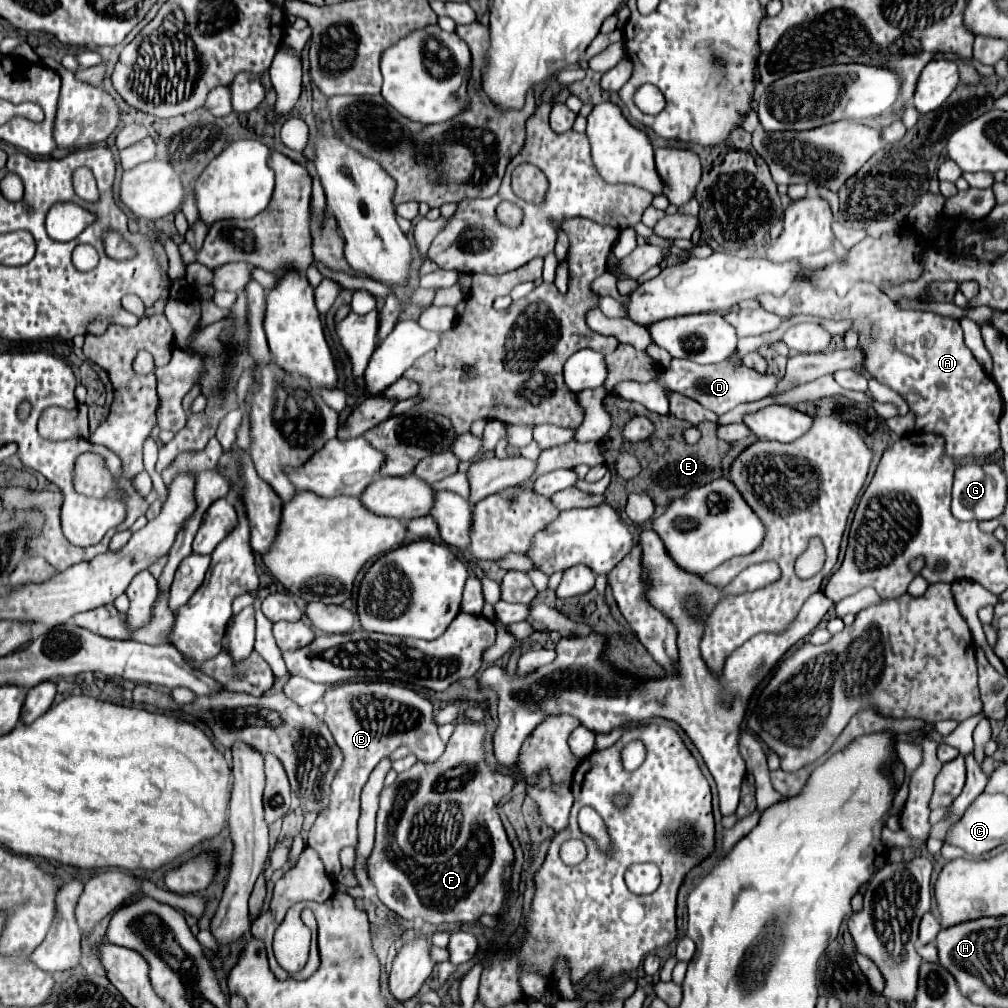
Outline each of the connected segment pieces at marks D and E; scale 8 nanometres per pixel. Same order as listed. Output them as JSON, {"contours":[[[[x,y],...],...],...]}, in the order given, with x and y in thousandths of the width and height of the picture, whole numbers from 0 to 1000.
{"contours":[[[[668,355],[666,365],[656,369],[656,371],[660,371],[660,381],[666,387],[676,389],[684,395],[689,395],[695,403],[703,405],[705,409],[709,409],[713,413],[727,407],[735,399],[747,399],[747,397],[755,397],[759,393],[765,393],[771,387],[773,379],[777,377],[777,373],[771,373],[771,371],[753,371],[745,365],[733,363],[725,355],[721,355],[715,361],[703,361],[703,363],[693,363],[693,361],[684,359],[684,357]]],[[[646,411],[644,415],[648,421],[650,421],[650,433],[660,437],[662,442],[666,444],[664,452],[660,452],[658,456],[652,456],[646,448],[644,448],[644,437],[636,437],[636,438],[622,438],[622,442],[632,442],[632,454],[636,456],[636,468],[626,474],[626,476],[618,476],[616,472],[608,472],[600,492],[602,492],[602,498],[608,500],[616,510],[620,510],[620,498],[622,498],[622,492],[624,488],[640,488],[648,494],[650,498],[650,512],[656,512],[662,502],[678,492],[682,486],[686,484],[693,484],[693,482],[699,482],[711,474],[717,474],[719,472],[719,466],[717,466],[717,454],[721,452],[721,448],[725,446],[725,442],[721,438],[717,438],[715,435],[711,435],[711,423],[705,421],[705,419],[697,419],[693,421],[693,427],[695,427],[695,437],[689,440],[689,442],[684,442],[680,437],[678,437],[678,427],[684,425],[686,421],[680,419],[680,417],[672,417],[670,413],[654,413],[654,411]]]]}

